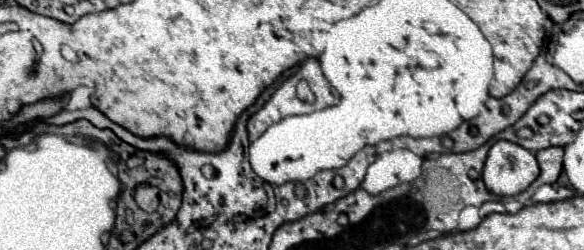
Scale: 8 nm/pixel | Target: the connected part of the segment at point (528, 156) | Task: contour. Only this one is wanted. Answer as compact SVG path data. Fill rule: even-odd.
M496 141L488 151L482 179L494 195L518 195L540 175L536 155L516 143Z

